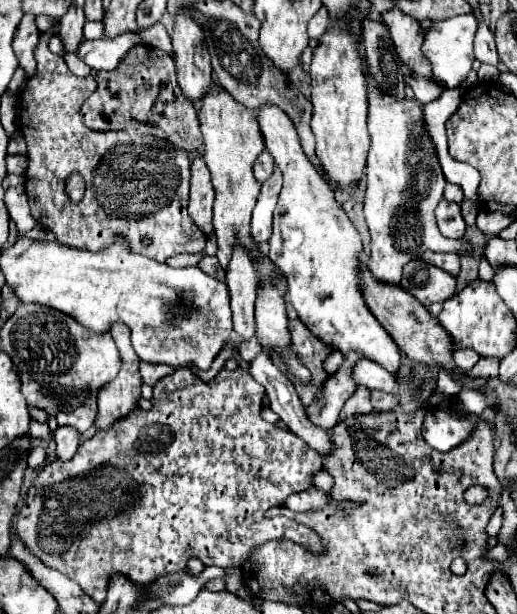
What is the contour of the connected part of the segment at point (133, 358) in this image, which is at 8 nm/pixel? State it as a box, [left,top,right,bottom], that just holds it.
[95,323,143,429]

